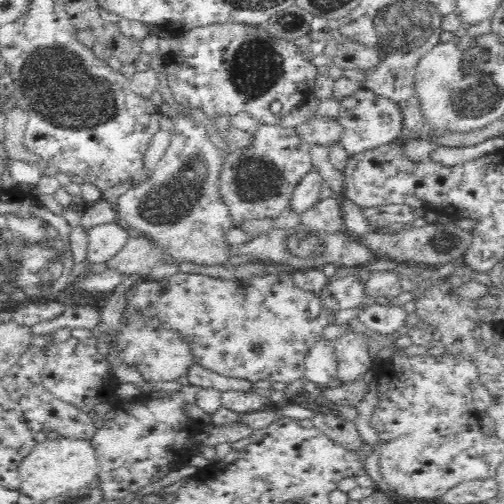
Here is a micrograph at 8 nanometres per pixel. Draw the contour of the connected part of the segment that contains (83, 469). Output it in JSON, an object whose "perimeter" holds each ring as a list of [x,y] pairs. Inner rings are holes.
{"perimeter":[[[50,434],[36,439],[28,454],[17,464],[17,471],[21,480],[18,491],[28,495],[34,502],[42,502],[46,498],[54,498],[70,489],[84,490],[90,483],[96,483],[100,463],[96,447],[86,438],[70,438]]]}

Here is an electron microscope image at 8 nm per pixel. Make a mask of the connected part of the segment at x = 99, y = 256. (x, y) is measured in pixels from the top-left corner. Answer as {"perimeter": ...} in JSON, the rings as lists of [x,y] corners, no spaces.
{"perimeter":[[[120,221],[94,226],[94,228],[87,230],[88,262],[91,262],[94,268],[103,267],[126,244],[126,238],[131,232]]]}

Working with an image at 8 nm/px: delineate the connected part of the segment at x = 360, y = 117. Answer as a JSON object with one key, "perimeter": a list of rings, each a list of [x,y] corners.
{"perimeter":[[[363,87],[339,101],[336,120],[341,126],[339,144],[347,150],[349,156],[392,142],[402,133],[404,126],[404,115],[398,102]]]}

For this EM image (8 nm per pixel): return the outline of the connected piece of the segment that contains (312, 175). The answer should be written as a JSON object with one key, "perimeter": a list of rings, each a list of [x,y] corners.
{"perimeter":[[[314,169],[304,176],[298,186],[294,187],[287,210],[301,218],[306,212],[315,208],[325,194],[325,183]]]}

